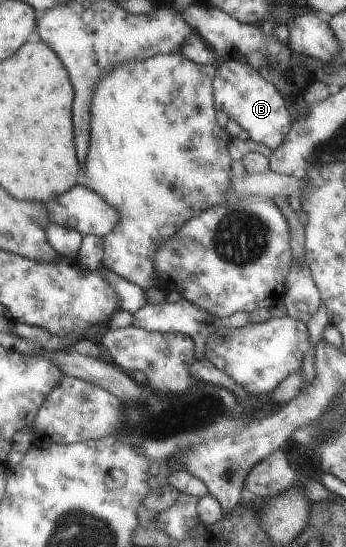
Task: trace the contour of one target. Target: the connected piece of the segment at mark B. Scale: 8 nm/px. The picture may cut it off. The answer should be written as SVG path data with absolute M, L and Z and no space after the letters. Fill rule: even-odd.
M242 60L218 61L212 90L216 109L223 109L229 119L237 121L254 142L274 150L289 133L292 124L286 97L281 96L271 82L267 82L253 66Z

